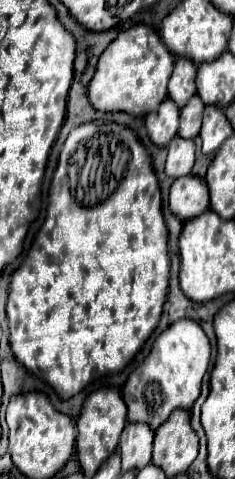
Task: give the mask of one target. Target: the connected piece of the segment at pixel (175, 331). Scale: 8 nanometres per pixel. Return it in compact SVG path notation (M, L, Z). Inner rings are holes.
M176 321L154 341L144 363L128 377L122 397L128 407L130 423L146 423L156 431L174 409L190 411L200 395L202 377L210 361L210 341L196 321Z

